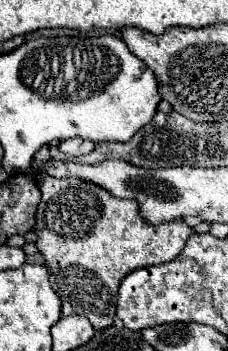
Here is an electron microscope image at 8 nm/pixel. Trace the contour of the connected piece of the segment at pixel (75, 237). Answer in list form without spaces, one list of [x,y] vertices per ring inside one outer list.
[[[42,176],[40,192],[42,192],[42,200],[38,204],[36,224],[34,224],[34,232],[38,236],[36,248],[44,258],[44,264],[50,270],[50,274],[54,276],[62,274],[62,288],[54,288],[54,292],[62,300],[62,314],[86,316],[94,328],[112,326],[116,316],[118,286],[126,274],[144,266],[154,266],[154,264],[164,264],[174,260],[184,248],[188,236],[192,234],[192,228],[184,220],[172,220],[168,224],[148,224],[138,214],[136,200],[116,198],[106,190],[96,188],[96,184],[84,180],[74,180],[74,178],[58,180],[52,176]]]

